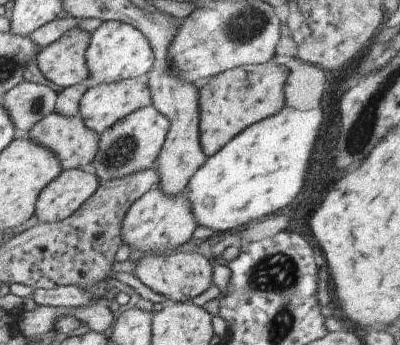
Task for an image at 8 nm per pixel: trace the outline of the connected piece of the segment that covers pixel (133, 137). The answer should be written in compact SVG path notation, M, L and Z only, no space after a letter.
M154 105L142 107L123 117L114 126L107 127L99 137L99 149L90 170L97 176L99 185L135 175L137 171L147 171L154 167L159 152L165 143L170 121L155 109Z

